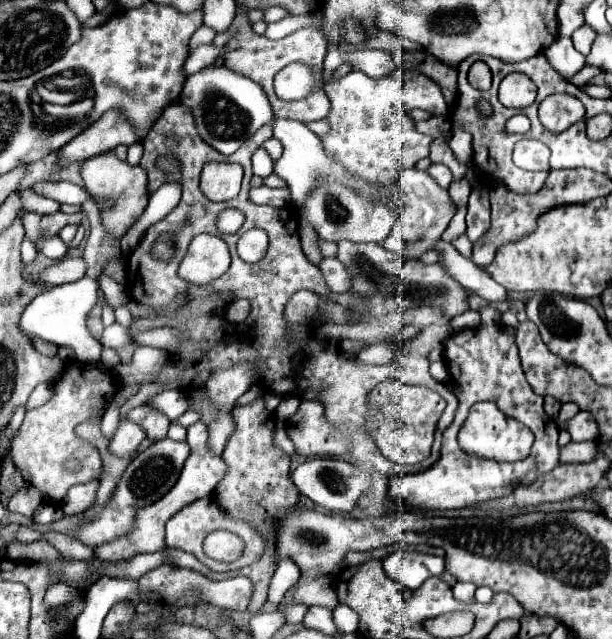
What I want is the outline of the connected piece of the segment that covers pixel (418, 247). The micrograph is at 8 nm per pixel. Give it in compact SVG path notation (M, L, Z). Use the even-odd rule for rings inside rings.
M415 167L402 169L397 183L403 189L403 213L399 215L399 221L391 229L383 247L407 259L417 259L421 253L433 249L433 245L441 239L441 233L447 229L451 217L457 213L457 205L453 203L449 191L441 189L425 171Z

